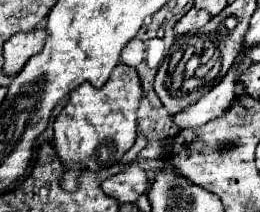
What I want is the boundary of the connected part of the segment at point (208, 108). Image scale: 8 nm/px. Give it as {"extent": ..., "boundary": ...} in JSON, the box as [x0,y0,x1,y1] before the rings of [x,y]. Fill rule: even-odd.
{"extent":[172,51,244,129],"boundary":[[[244,51],[236,59],[234,67],[228,71],[228,75],[212,91],[208,91],[200,101],[192,103],[190,107],[186,107],[184,111],[180,111],[172,117],[172,121],[178,129],[198,129],[204,123],[208,123],[210,119],[214,119],[216,115],[220,115],[220,111],[224,107],[228,107],[228,103],[232,103],[232,95],[234,95],[232,87],[236,83],[236,75],[238,75],[236,67],[242,57],[244,57]]]}

